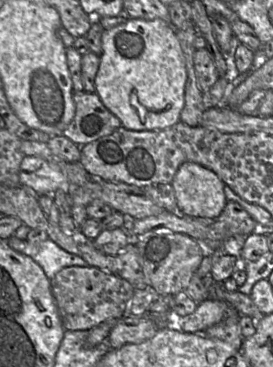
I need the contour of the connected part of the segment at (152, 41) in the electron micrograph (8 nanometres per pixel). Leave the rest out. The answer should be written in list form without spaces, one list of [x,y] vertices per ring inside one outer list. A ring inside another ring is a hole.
[[[127,18],[122,24],[104,30],[101,39],[102,53],[94,80],[95,92],[124,128],[133,131],[155,131],[180,121],[180,113],[184,107],[187,72],[175,31],[170,23],[161,19],[146,21],[135,18]]]

